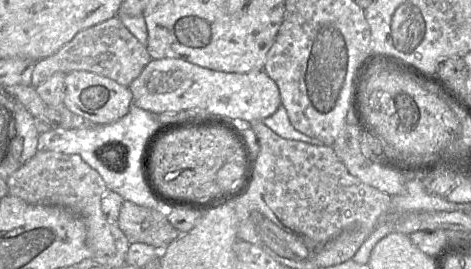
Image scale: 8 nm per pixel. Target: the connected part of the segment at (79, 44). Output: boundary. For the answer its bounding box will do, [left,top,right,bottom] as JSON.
[31,16,151,87]

